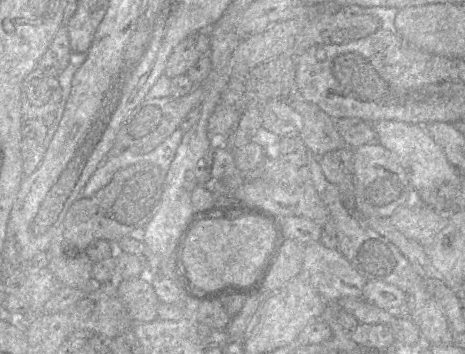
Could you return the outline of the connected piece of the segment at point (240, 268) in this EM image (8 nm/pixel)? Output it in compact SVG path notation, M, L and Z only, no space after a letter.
M260 216L210 218L200 221L191 230L181 258L189 278L198 287L211 290L230 286L250 288L259 280L278 234L278 226Z

